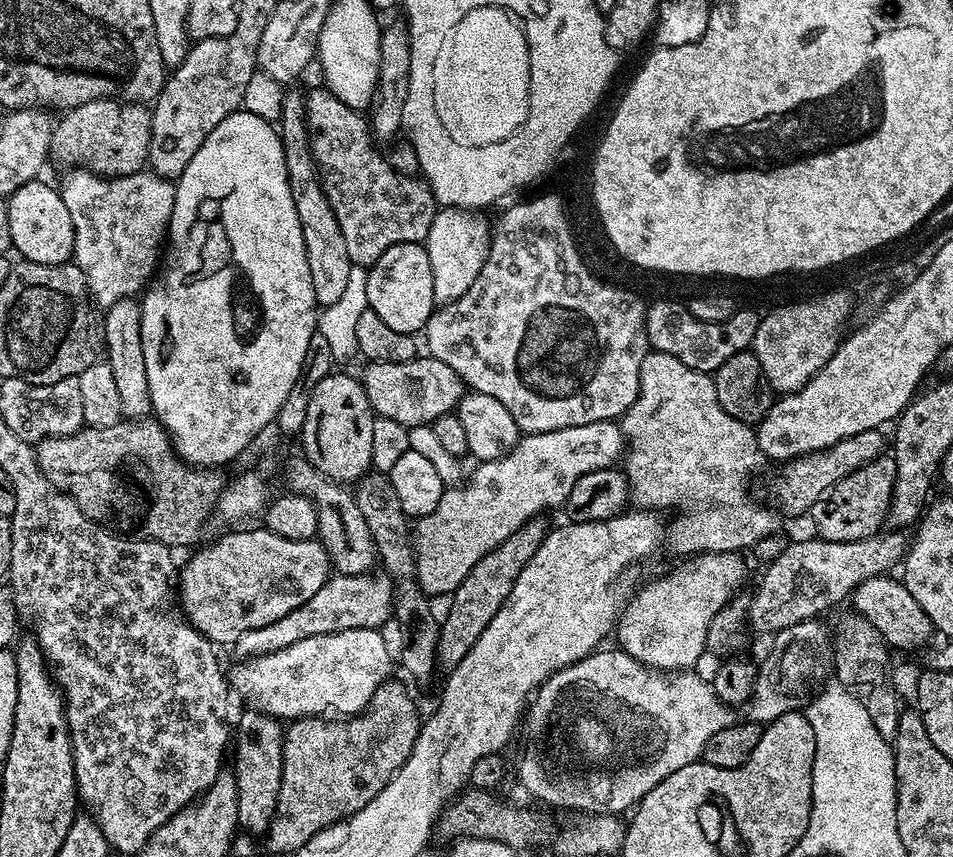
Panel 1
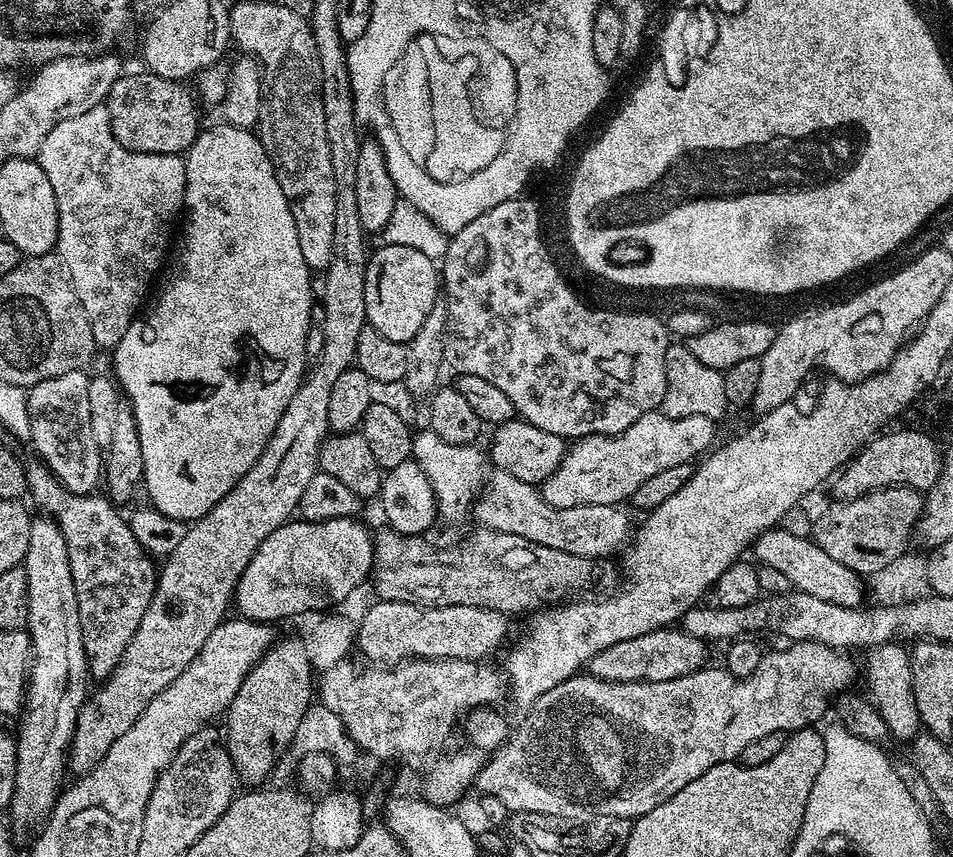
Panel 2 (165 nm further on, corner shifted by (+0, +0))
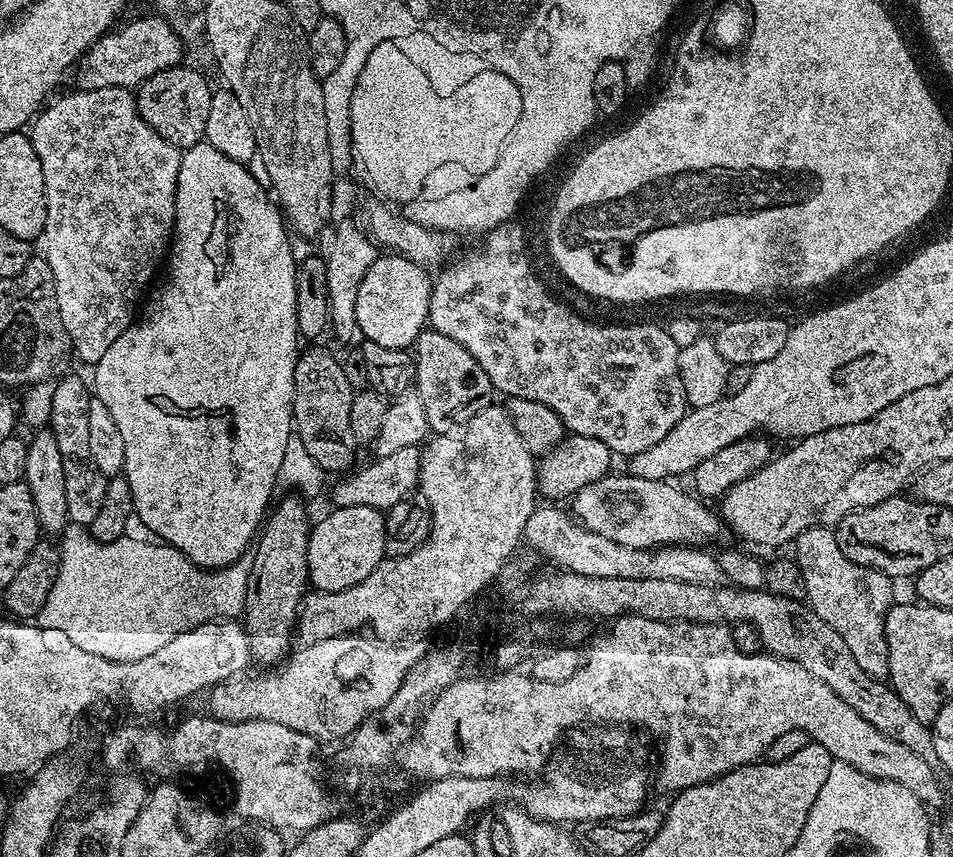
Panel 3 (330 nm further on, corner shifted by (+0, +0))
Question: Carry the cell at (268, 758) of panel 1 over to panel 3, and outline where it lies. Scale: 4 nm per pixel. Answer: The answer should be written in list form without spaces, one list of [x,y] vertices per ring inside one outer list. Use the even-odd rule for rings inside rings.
[[[288,494],[283,498],[285,500],[280,505],[277,503],[276,510],[274,508],[267,517],[258,538],[260,546],[256,550],[256,557],[251,557],[251,584],[248,586],[242,615],[253,657],[264,664],[272,664],[268,666],[279,665],[289,655],[292,632],[294,636],[298,628],[302,601],[310,588],[310,519],[308,520],[308,512],[304,509],[305,501],[296,494]]]

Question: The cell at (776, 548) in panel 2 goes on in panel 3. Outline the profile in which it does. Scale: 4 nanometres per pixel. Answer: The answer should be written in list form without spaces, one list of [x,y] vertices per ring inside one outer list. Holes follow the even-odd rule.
[[[609,474],[598,482],[590,482],[571,497],[570,512],[585,528],[594,534],[602,534],[622,546],[631,548],[658,548],[661,546],[708,546],[711,540],[720,536],[722,521],[715,511],[712,512],[703,499],[697,498],[691,491],[683,492],[675,488],[668,480],[647,480],[631,474],[616,476]]]

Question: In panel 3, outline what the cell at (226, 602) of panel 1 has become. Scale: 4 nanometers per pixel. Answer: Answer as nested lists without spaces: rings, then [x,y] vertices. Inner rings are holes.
[[[370,506],[333,507],[329,516],[313,523],[308,537],[310,584],[318,592],[337,592],[358,586],[386,558],[385,513]]]

